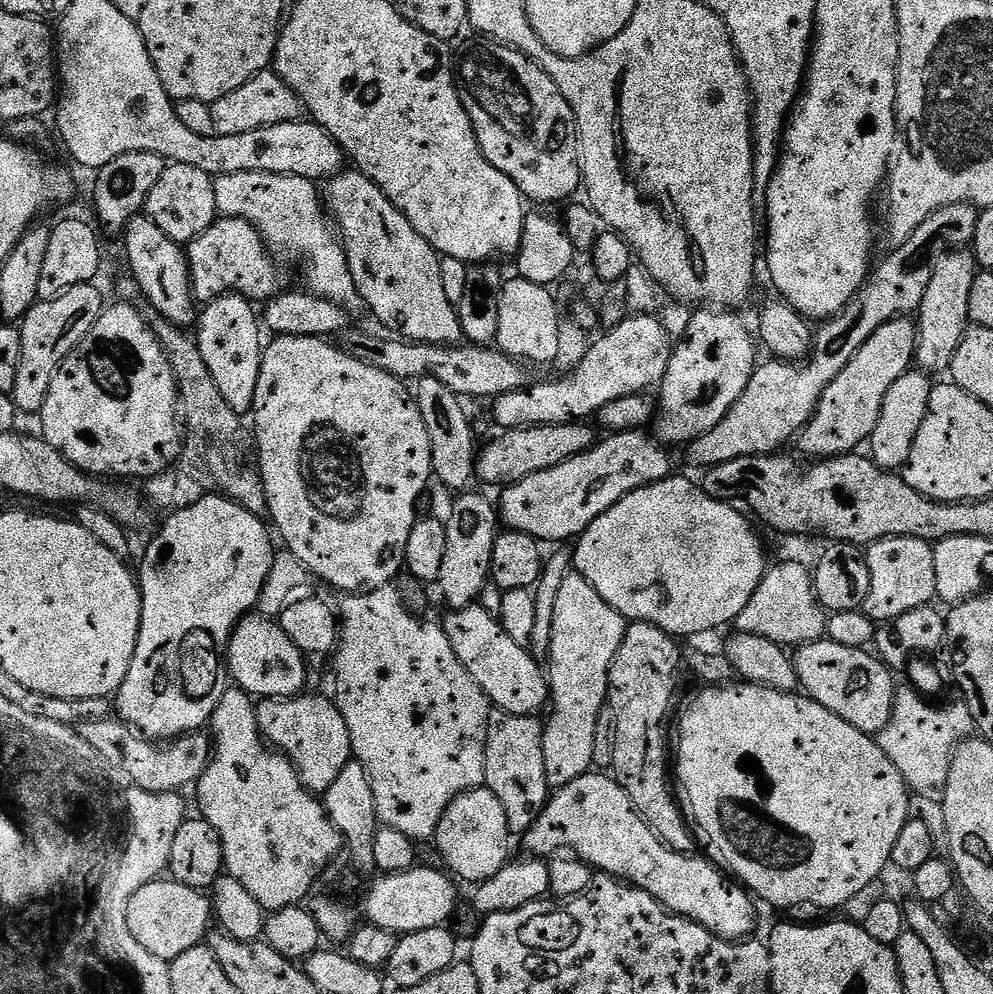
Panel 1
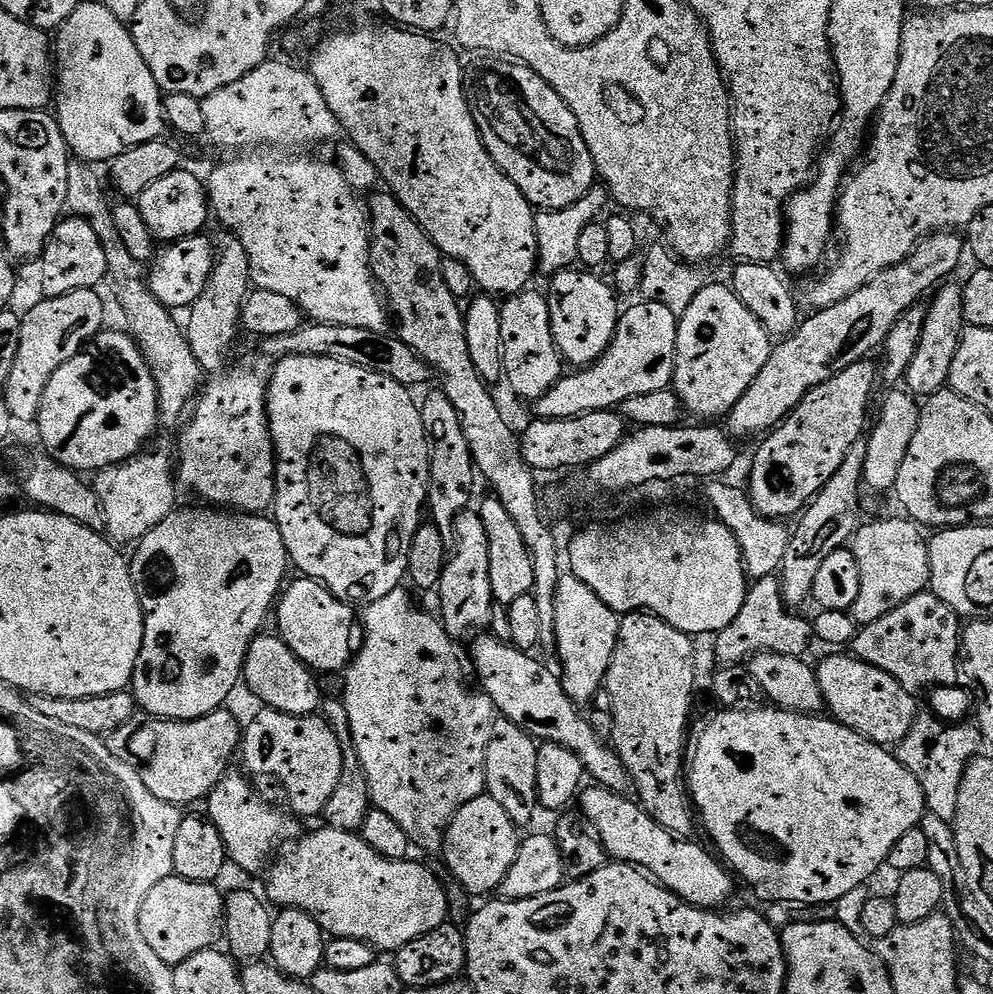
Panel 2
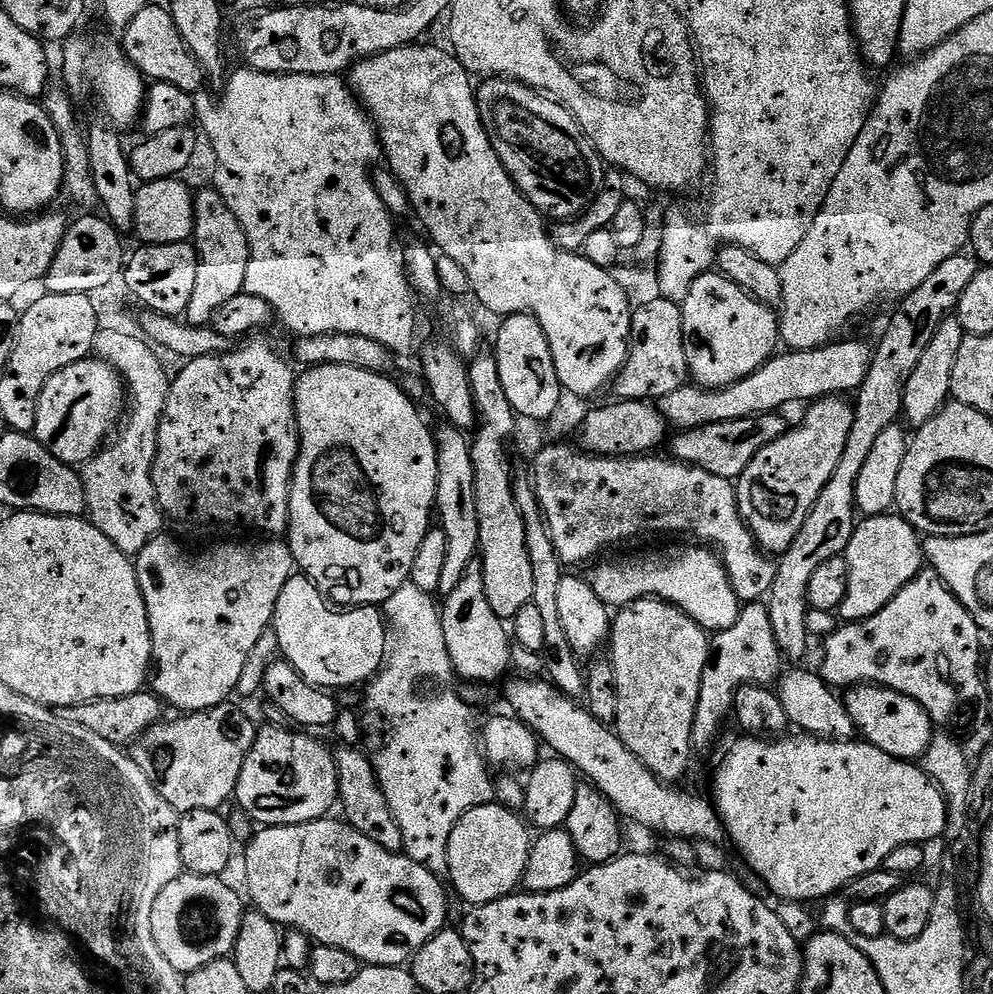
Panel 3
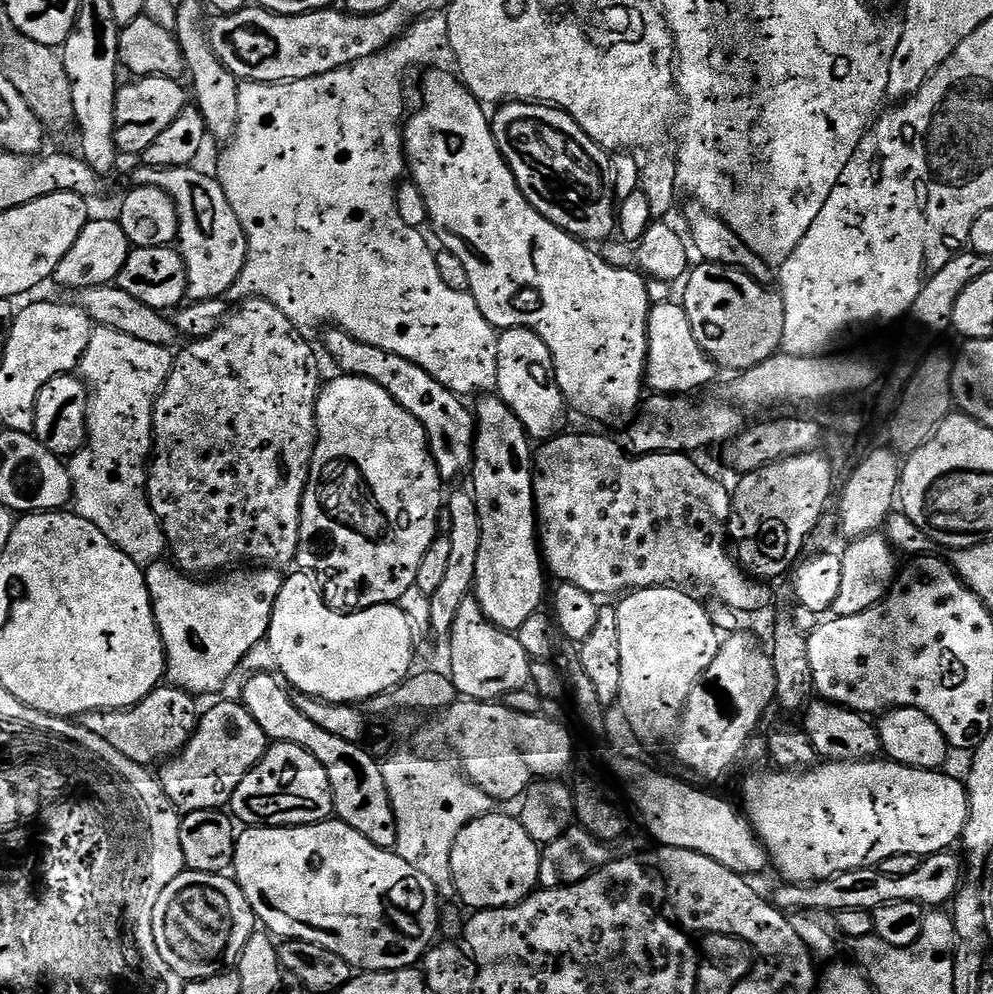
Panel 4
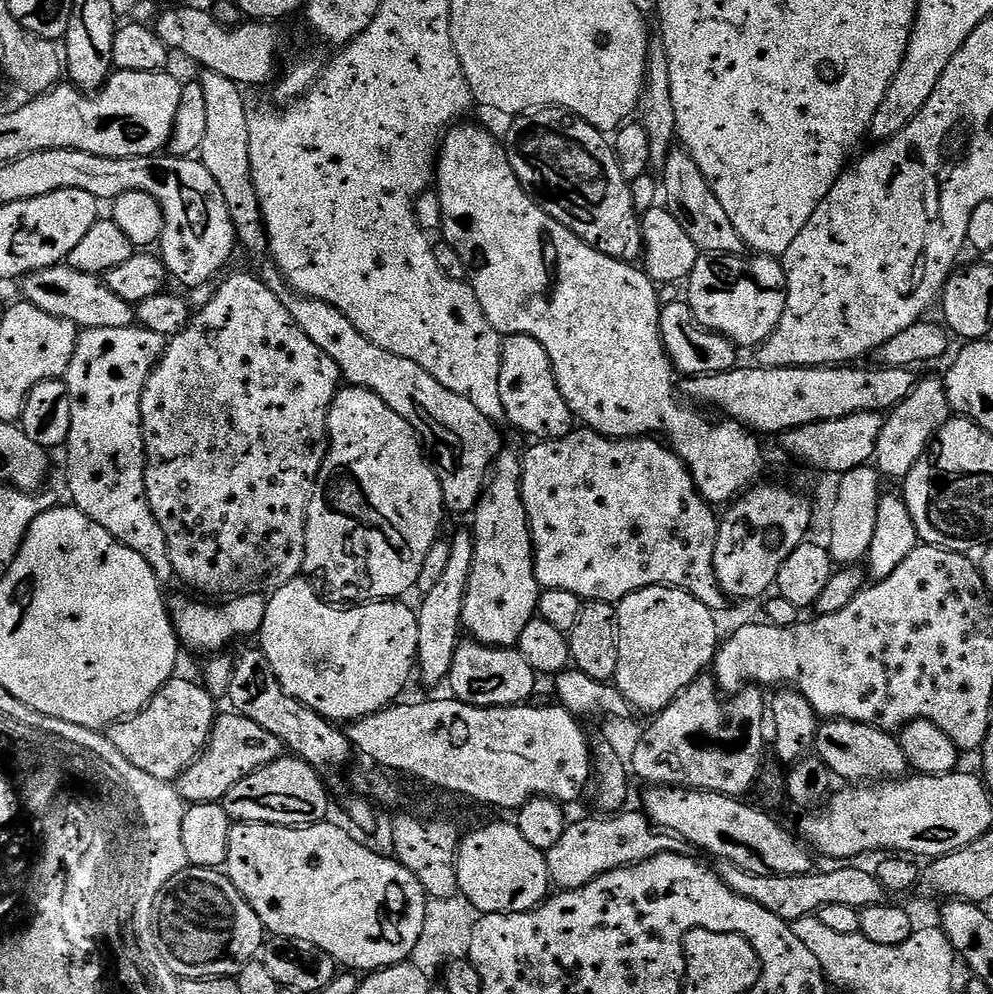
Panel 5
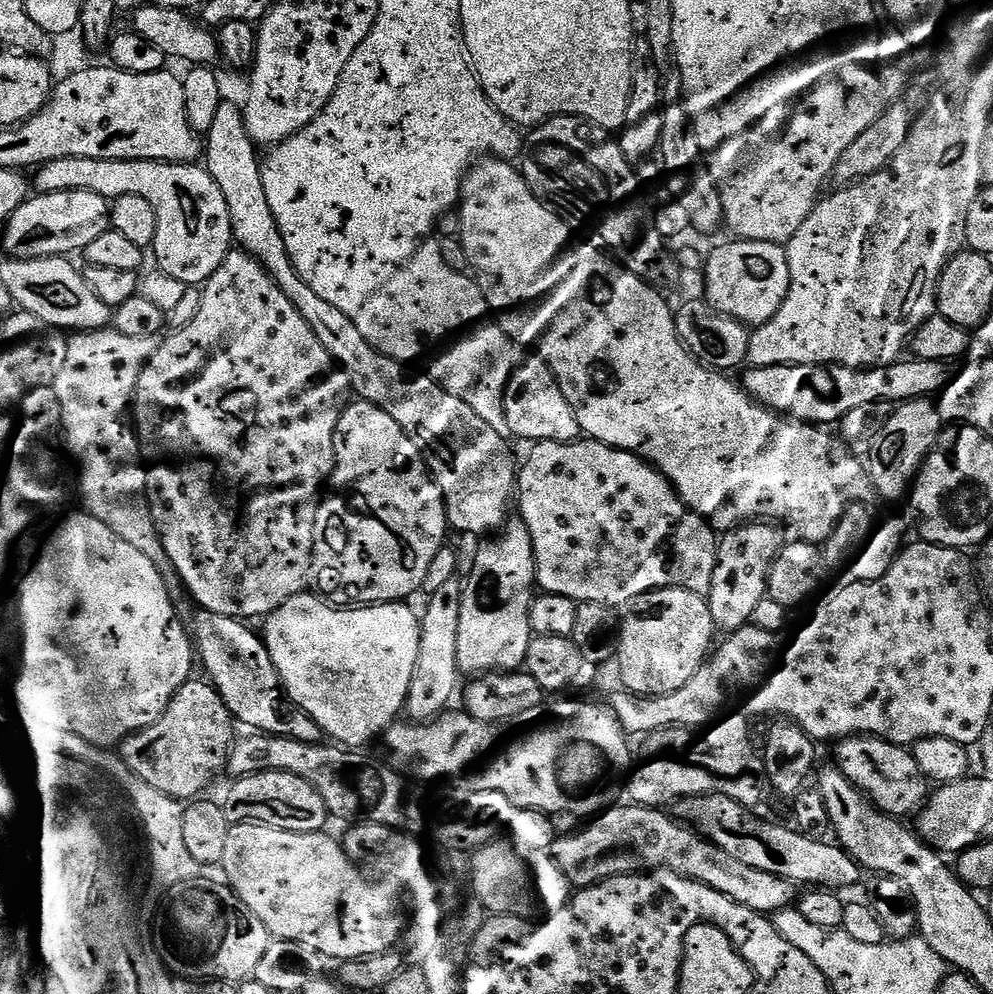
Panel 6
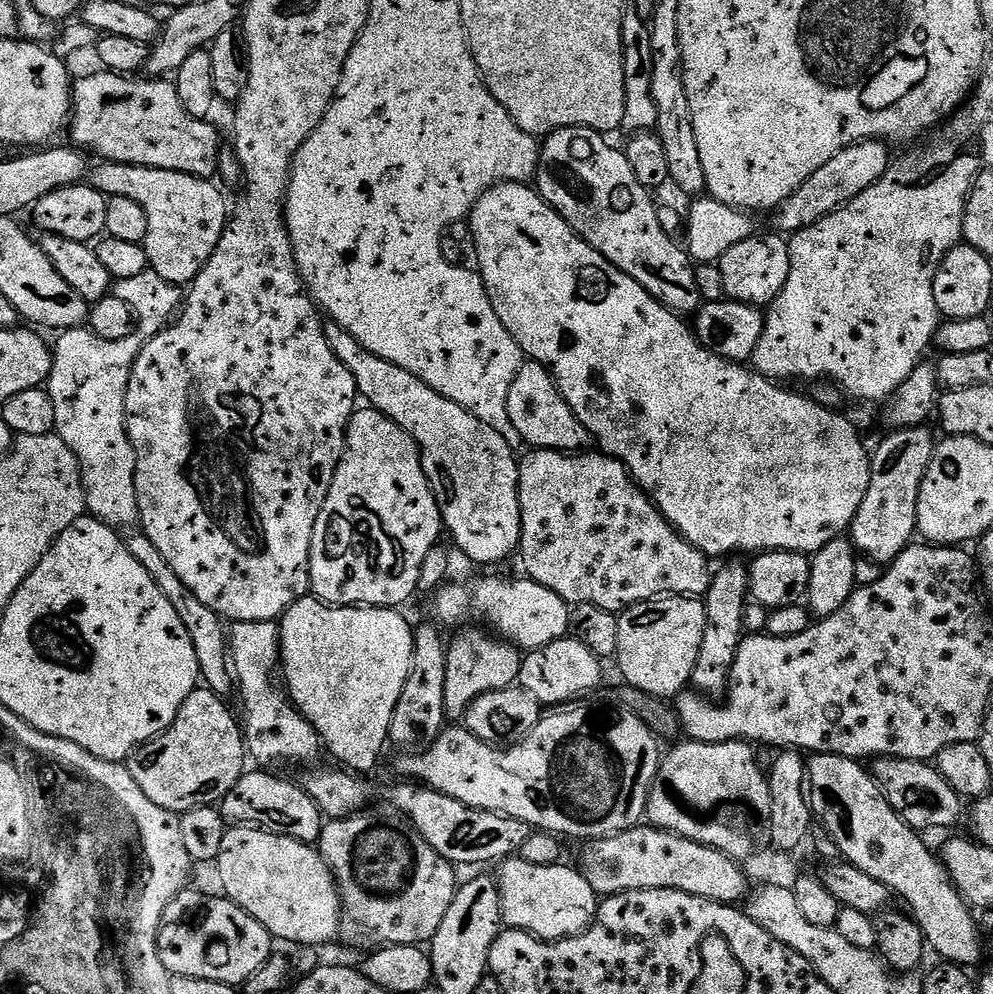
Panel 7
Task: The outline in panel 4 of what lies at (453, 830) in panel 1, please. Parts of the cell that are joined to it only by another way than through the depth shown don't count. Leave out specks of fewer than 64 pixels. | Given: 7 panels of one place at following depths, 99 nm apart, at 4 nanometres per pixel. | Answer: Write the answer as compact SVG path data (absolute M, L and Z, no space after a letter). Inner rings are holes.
M493 810L482 818L471 820L462 830L462 834L458 834L454 850L450 854L450 870L454 870L454 886L459 903L464 903L468 910L509 908L520 904L537 891L540 882L541 851L541 845L536 844L530 834L526 834L515 815L503 816L499 810Z

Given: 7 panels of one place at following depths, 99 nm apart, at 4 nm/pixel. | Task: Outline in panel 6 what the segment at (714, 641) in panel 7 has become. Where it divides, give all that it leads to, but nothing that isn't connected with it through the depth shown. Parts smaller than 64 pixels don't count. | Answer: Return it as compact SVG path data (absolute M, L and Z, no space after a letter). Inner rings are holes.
M749 522L719 537L714 582L706 599L712 621L721 633L731 634L745 627L753 619L758 604L767 597L770 566L774 566L786 543L786 537L779 530L772 522Z

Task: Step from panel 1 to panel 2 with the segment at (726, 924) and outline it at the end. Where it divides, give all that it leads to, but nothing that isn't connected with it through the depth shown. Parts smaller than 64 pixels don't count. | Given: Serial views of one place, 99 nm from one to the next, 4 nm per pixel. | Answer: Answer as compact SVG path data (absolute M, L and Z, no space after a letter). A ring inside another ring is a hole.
M585 787L579 793L578 805L584 811L581 812L583 819L594 826L613 861L636 865L656 883L669 888L695 908L720 910L727 905L724 903L732 896L734 876L711 851L708 853L702 845L696 844L695 839L683 840L658 826L658 822L654 822L635 799L627 800L627 795L608 788L591 787Z

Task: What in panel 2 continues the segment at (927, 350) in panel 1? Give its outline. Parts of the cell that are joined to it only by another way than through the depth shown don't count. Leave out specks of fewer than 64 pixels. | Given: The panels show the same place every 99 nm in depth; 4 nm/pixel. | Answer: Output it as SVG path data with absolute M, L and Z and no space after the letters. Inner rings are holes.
M945 283L935 289L932 304L927 305L926 326L922 328L922 342L908 367L907 391L917 398L933 396L947 385L950 366L954 366L954 354L958 354L960 340L964 337L964 290L959 283Z

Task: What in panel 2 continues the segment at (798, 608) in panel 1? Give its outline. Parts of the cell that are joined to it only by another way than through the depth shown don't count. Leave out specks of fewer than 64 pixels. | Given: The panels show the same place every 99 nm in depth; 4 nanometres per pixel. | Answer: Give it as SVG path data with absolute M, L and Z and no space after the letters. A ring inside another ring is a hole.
M767 576L755 581L742 602L742 610L738 610L738 618L734 618L734 622L730 622L730 626L726 626L721 632L715 633L716 656L720 659L719 663L724 666L744 664L757 652L803 657L804 651L814 644L813 625L796 615L800 614L789 608L784 601L780 581L776 576Z

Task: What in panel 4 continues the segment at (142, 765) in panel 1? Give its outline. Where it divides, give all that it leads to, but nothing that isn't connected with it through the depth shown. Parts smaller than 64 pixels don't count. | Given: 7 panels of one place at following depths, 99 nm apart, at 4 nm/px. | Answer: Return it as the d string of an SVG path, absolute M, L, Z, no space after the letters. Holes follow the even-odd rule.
M224 700L216 704L208 713L201 715L196 722L194 734L187 746L175 756L163 761L158 768L158 779L166 798L181 813L194 810L223 809L231 801L234 790L238 790L238 782L250 774L250 770L264 757L269 746L268 735L254 722L254 718L244 709L243 703Z

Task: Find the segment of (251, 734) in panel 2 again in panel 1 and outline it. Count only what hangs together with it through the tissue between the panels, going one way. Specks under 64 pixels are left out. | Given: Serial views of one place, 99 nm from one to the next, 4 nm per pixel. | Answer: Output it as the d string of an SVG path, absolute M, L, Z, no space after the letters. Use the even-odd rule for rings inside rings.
M290 696L287 700L261 699L255 705L256 721L260 727L260 735L275 751L288 757L288 761L296 768L300 781L304 787L313 794L323 794L330 790L330 785L338 778L342 766L353 759L352 743L350 742L350 730L346 730L346 718L338 710L335 699L324 696Z

